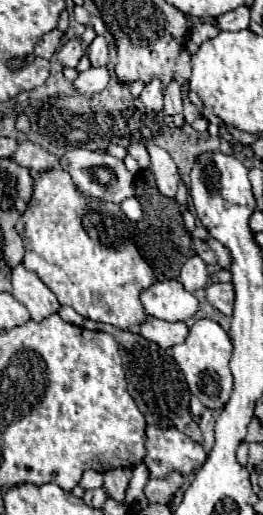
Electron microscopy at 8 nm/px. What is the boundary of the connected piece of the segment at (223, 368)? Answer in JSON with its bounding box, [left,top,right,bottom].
[172,319,232,409]

